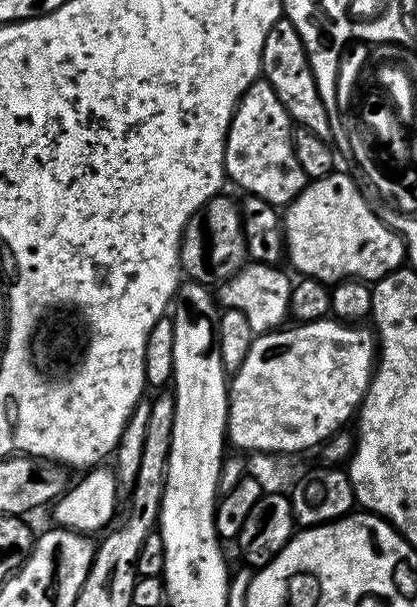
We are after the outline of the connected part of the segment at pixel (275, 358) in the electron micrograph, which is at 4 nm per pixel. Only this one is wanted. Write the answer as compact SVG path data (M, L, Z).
M314 319L294 326L294 329L281 327L254 336L247 359L232 378L231 412L245 421L243 429L247 429L249 437L253 433L253 423L259 425L259 441L245 441L245 451L253 451L257 445L273 445L273 455L300 454L297 445L305 446L307 451L312 450L309 441L314 441L316 446L321 445L317 437L323 443L328 442L333 436L329 429L338 432L333 425L340 430L342 427L337 421L345 425L341 417L349 421L345 413L352 418L354 415L349 409L358 412L359 407L353 401L360 406L365 400L361 391L361 385L369 385L365 382L365 365L375 365L375 353L369 350L369 341L365 341L365 337L357 337L348 324L337 319Z

